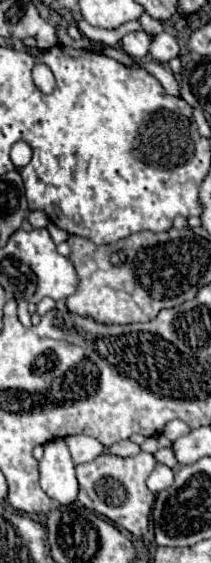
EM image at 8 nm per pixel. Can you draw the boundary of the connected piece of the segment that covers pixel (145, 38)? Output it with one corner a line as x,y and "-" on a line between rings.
133,31
133,33
127,33
121,39
121,43
123,43
123,51
127,55
131,55
133,59
145,59
149,53
151,37
145,31

